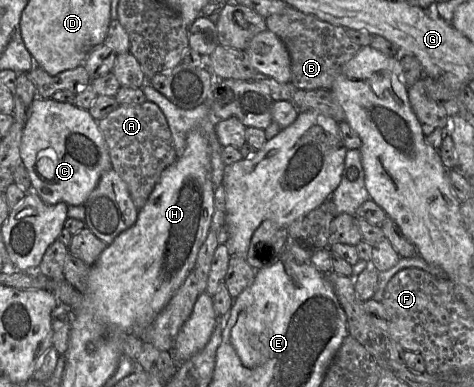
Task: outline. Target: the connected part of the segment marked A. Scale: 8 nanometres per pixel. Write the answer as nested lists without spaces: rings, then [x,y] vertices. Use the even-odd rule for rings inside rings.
[[[146,100],[142,104],[118,106],[98,121],[98,127],[105,140],[112,169],[126,183],[135,207],[142,209],[162,172],[177,159],[165,115],[158,105]]]

